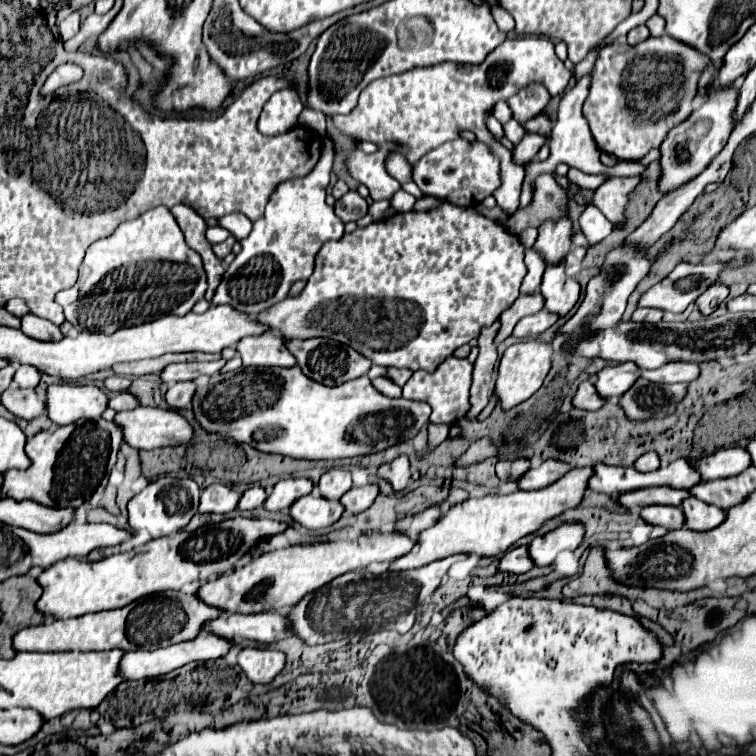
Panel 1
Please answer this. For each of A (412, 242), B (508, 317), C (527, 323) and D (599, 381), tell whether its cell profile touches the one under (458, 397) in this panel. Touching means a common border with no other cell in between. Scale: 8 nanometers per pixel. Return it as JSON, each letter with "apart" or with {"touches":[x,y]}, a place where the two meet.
{"A":{"touches":[436,367]},"B":"apart","C":"apart","D":"apart"}

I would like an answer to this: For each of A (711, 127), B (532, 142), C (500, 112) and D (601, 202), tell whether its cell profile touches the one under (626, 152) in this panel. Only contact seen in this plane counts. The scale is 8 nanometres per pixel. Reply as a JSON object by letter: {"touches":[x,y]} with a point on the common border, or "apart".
{"A":{"touches":[674,127]},"B":"apart","C":"apart","D":"apart"}

